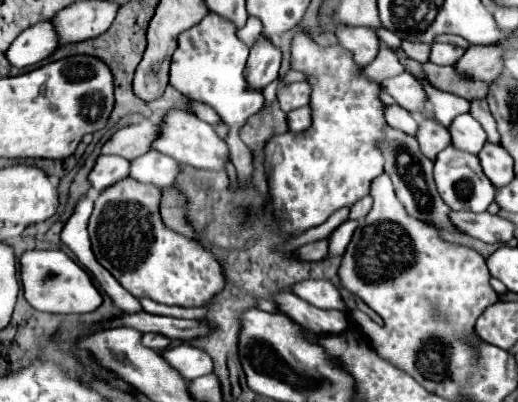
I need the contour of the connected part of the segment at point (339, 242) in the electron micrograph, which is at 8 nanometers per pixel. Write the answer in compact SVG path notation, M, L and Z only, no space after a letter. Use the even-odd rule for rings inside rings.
M347 220L345 224L341 224L341 226L331 234L331 238L329 238L329 252L327 252L325 258L343 256L347 244L349 244L353 232L355 232L355 228L357 228L357 222L353 222L353 220Z

